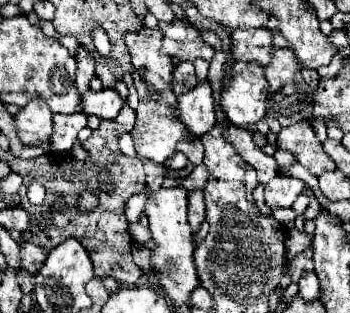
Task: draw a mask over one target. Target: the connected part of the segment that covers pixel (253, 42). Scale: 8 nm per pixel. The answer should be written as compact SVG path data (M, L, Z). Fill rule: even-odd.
M235 29L231 31L231 57L235 61L255 61L259 65L271 59L273 31L259 29Z

